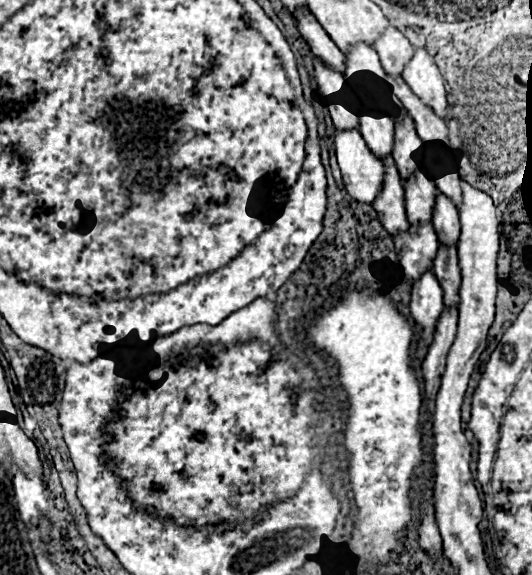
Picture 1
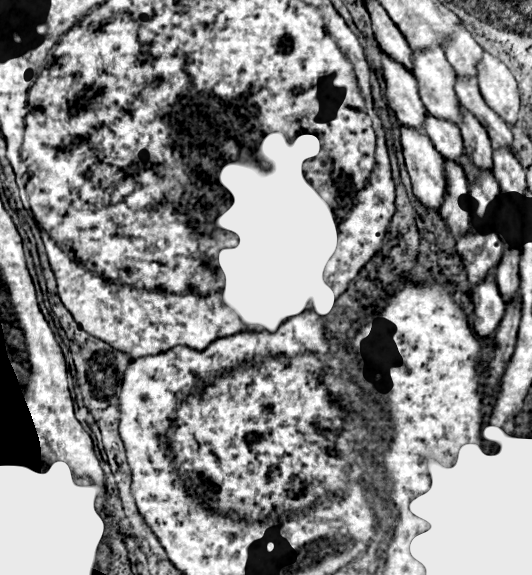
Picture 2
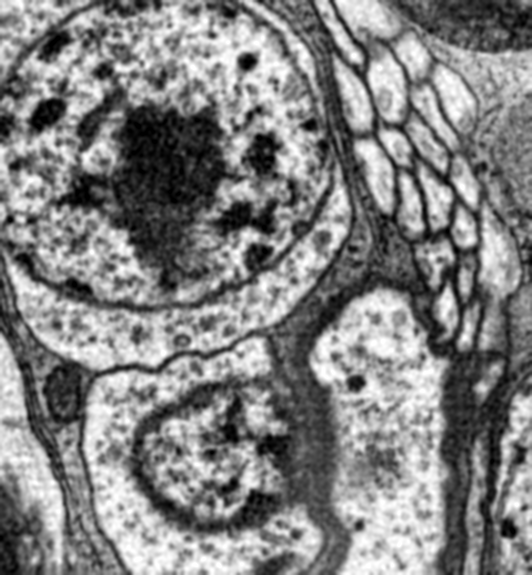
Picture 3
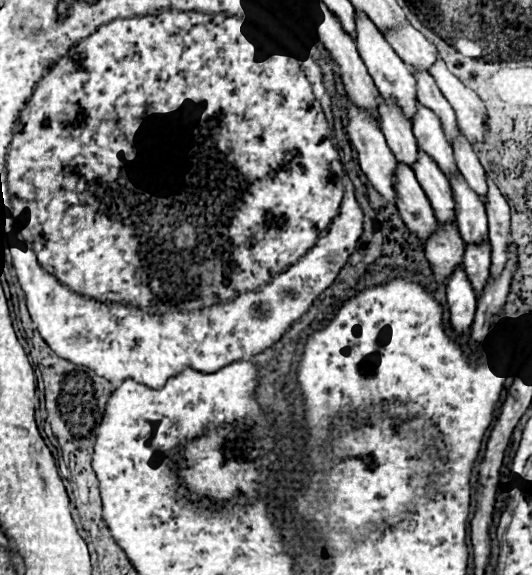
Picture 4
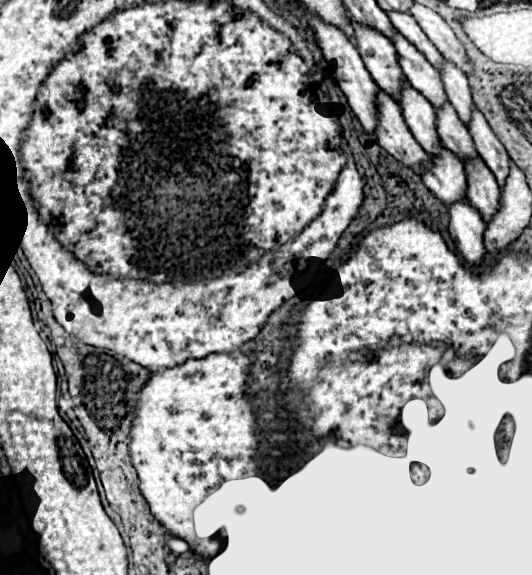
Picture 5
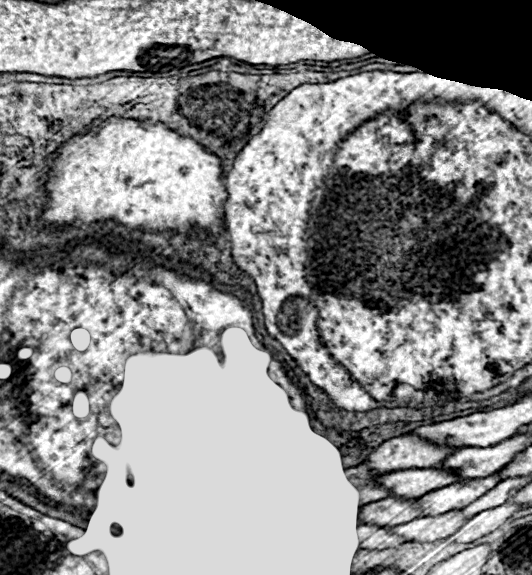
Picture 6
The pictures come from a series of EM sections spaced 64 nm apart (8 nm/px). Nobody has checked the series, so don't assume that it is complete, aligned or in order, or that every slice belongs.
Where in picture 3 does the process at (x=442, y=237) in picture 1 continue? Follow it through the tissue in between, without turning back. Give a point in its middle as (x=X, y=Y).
(x=464, y=232)

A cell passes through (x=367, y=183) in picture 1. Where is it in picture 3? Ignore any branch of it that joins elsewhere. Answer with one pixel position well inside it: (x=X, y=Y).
(x=374, y=163)

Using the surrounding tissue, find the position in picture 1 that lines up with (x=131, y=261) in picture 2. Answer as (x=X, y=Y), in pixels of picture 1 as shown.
(x=67, y=267)

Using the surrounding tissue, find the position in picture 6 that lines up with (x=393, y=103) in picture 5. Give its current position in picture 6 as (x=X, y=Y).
(x=417, y=467)

